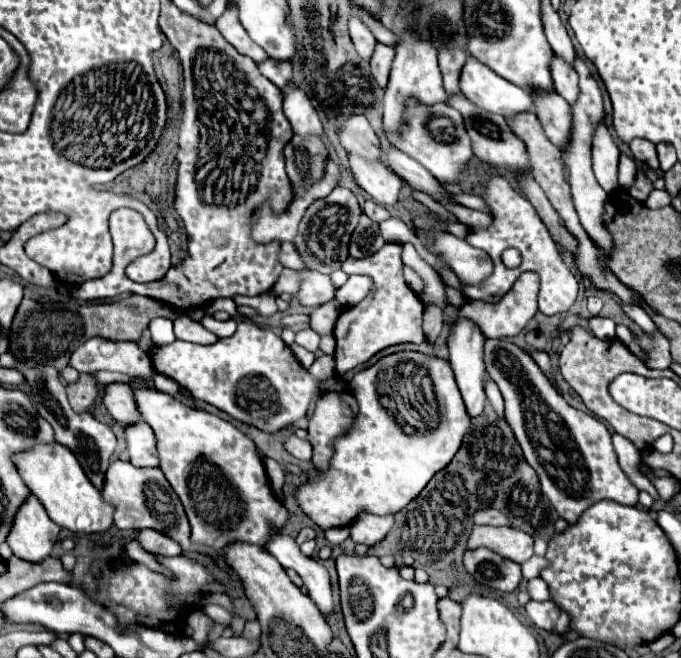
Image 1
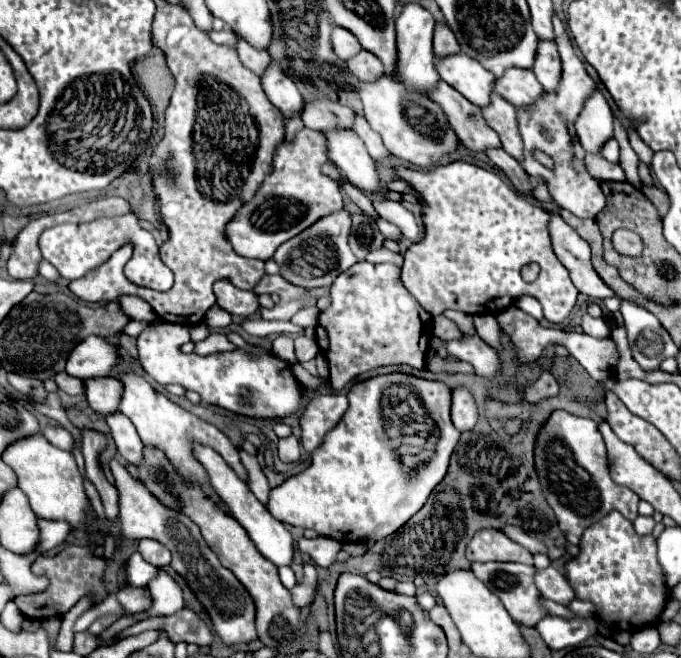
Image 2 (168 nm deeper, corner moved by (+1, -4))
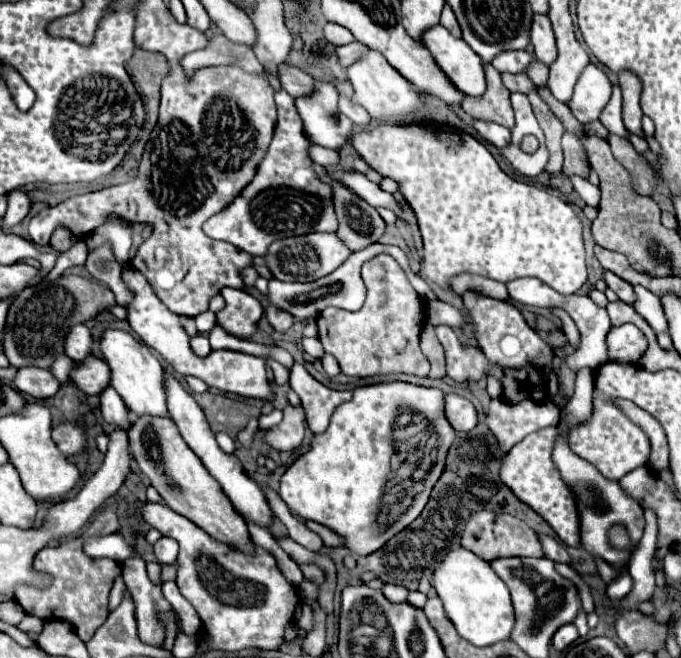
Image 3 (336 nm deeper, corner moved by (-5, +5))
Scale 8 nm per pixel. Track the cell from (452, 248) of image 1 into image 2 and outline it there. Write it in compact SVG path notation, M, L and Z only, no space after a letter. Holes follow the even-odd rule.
M372 200L374 210L378 212L378 216L386 218L388 222L392 222L394 226L400 228L400 232L414 242L414 236L418 232L418 226L414 222L414 216L400 204L400 202L390 202L390 200Z

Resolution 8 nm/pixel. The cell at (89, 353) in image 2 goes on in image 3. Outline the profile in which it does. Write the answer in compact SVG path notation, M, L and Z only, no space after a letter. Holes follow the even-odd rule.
M74 325L66 337L66 355L76 363L82 363L86 357L92 355L94 337L86 325Z

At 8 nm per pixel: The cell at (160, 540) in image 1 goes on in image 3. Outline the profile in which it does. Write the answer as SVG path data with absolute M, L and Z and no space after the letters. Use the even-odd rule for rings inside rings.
M160 537L154 543L154 555L156 555L158 563L162 563L162 565L174 563L174 559L178 555L178 541L174 541L170 537Z

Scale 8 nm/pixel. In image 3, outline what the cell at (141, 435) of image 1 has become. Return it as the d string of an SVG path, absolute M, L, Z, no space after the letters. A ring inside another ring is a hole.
M106 387L104 393L100 395L100 409L102 409L102 417L120 429L128 429L132 425L132 417L130 411L126 409L126 405L122 405L122 397L118 397L118 393L114 393L112 387Z

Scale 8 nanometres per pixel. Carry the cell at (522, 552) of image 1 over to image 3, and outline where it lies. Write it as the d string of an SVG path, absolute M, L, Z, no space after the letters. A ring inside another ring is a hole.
M478 511L466 523L462 533L462 547L476 553L484 561L494 561L500 557L544 557L536 531L532 531L524 521L512 515L494 515L490 511Z

